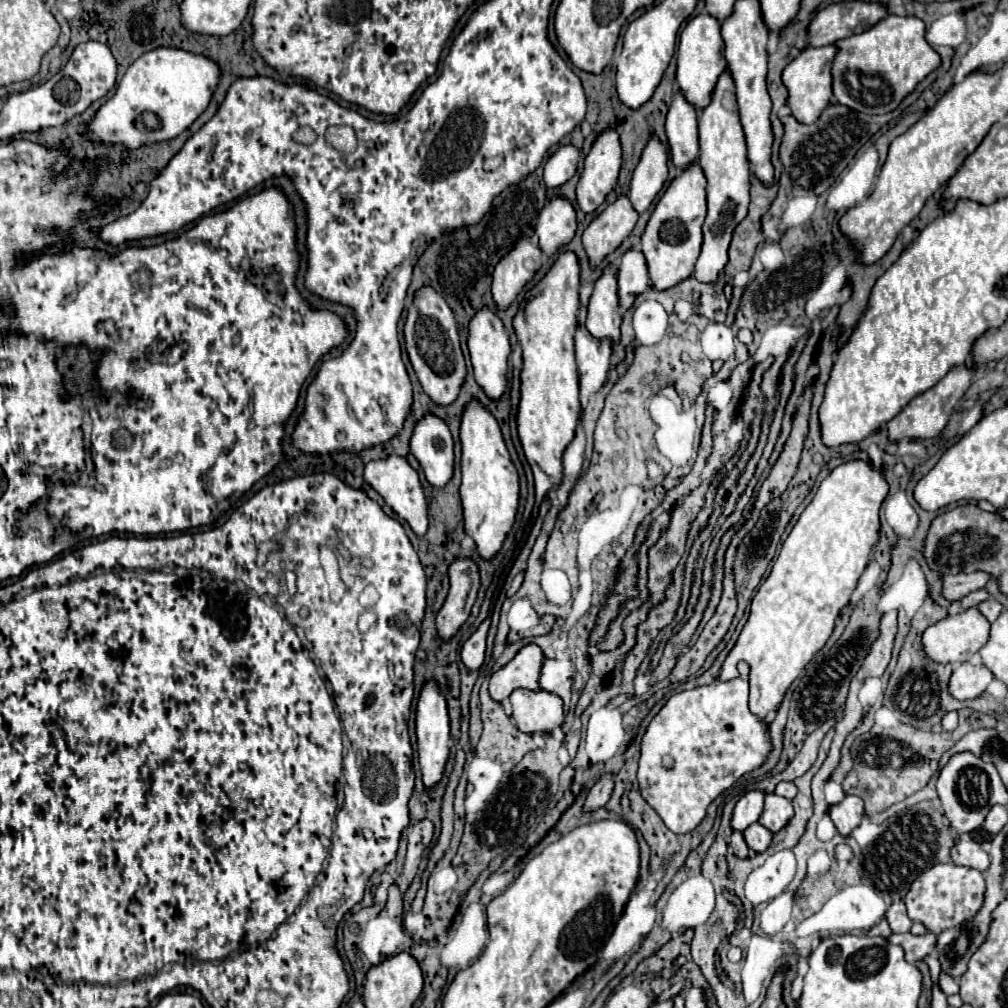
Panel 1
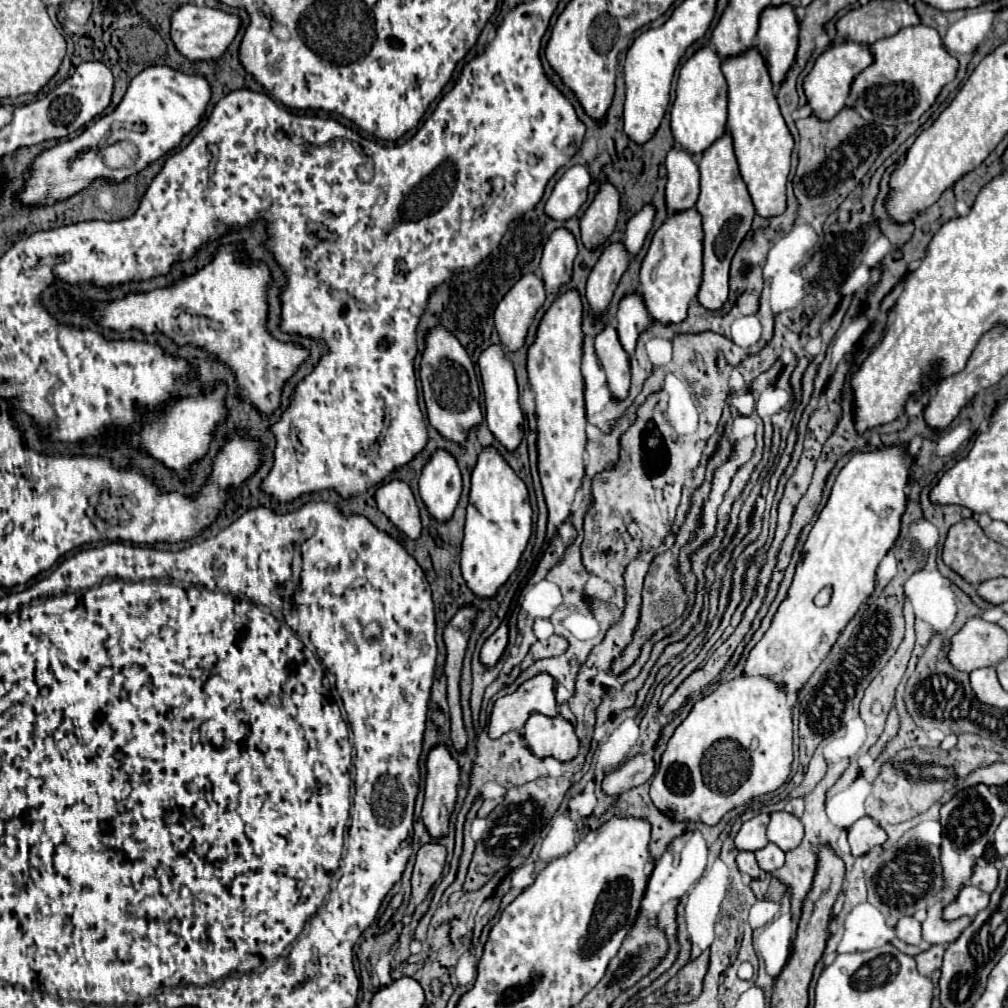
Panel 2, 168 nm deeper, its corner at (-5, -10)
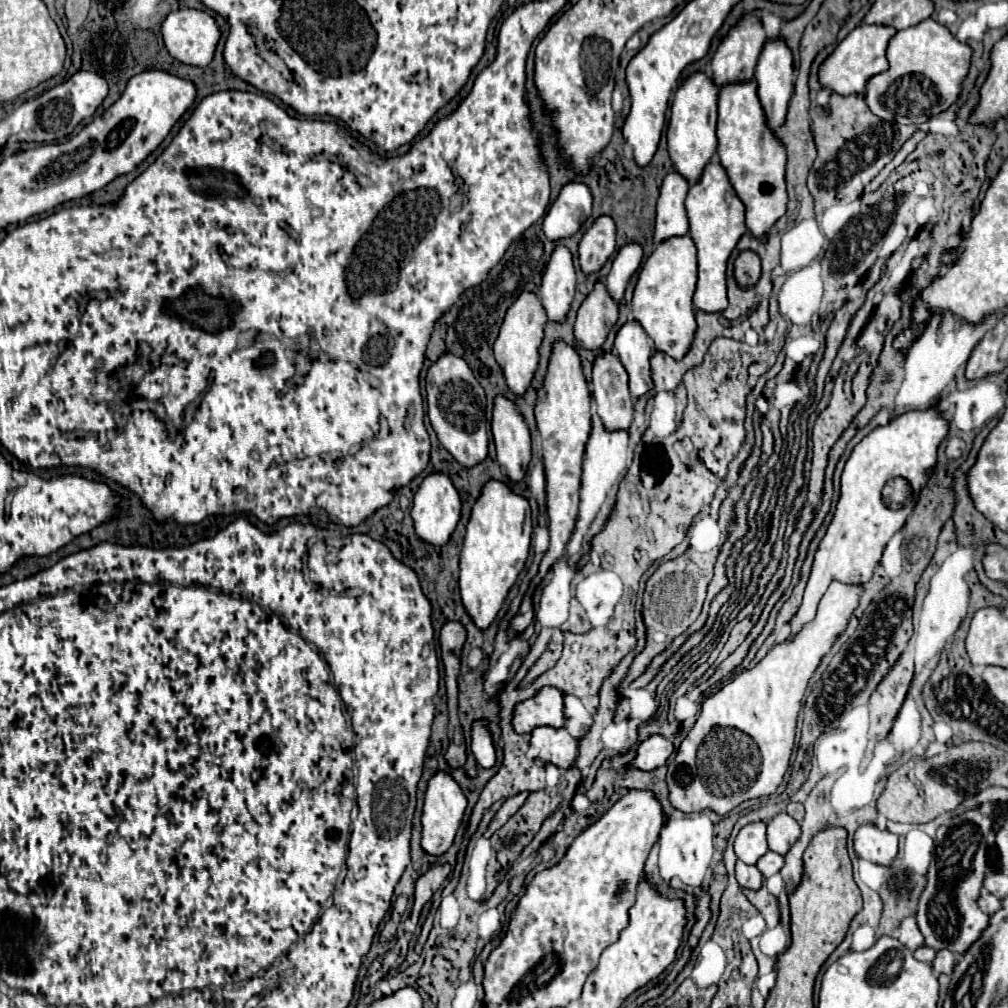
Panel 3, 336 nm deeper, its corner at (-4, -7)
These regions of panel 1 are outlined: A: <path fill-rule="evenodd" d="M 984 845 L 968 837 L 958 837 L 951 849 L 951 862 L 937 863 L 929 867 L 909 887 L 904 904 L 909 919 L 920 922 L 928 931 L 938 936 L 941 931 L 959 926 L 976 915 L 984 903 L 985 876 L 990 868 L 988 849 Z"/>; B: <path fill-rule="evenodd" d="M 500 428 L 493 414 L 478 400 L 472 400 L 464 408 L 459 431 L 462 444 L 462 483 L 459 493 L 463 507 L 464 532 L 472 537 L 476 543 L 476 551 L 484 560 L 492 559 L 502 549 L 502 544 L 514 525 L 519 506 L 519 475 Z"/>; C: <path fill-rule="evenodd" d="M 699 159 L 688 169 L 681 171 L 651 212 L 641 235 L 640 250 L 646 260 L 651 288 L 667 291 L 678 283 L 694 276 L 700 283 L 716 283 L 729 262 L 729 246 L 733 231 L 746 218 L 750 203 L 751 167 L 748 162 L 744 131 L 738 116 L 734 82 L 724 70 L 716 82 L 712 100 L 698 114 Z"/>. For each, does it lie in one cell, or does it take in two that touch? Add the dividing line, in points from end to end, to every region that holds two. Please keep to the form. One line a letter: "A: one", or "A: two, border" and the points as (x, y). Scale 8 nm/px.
A: two, border (950, 862), (975, 868), (982, 872)
B: one
C: two, border (697, 162), (705, 178), (706, 213), (701, 225), (702, 241), (694, 263), (693, 275)

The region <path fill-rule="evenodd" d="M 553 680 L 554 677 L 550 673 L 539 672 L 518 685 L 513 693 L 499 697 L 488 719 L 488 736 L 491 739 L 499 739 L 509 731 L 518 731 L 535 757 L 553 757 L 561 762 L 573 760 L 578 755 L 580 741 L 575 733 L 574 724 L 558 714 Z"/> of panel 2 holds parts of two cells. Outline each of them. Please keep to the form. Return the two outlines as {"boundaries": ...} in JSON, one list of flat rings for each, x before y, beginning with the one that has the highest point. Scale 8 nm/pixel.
{"boundaries":[[[539,672,527,681,516,687,516,690,509,695,499,697,495,701,490,718,488,719,488,736,491,739,499,739,509,731,521,732,527,718,532,712,542,713,548,717,557,716,558,703,555,701,554,677,547,672]],[[532,712,521,731,525,743,535,757,553,757,561,762,573,760,579,752,580,741,571,724,564,717]]]}

